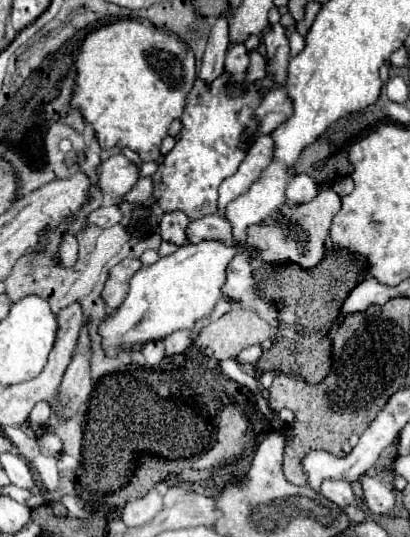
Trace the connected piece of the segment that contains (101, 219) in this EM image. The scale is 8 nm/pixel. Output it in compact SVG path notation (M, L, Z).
M101 206L97 210L93 210L89 216L87 216L87 222L93 224L93 226L113 226L121 220L121 212L117 206Z

